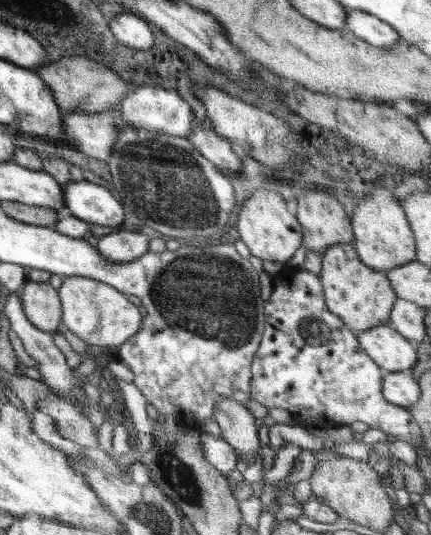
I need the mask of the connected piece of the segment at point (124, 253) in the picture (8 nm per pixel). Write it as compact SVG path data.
M118 231L101 236L97 248L108 261L131 261L145 255L148 249L147 235L140 232Z

